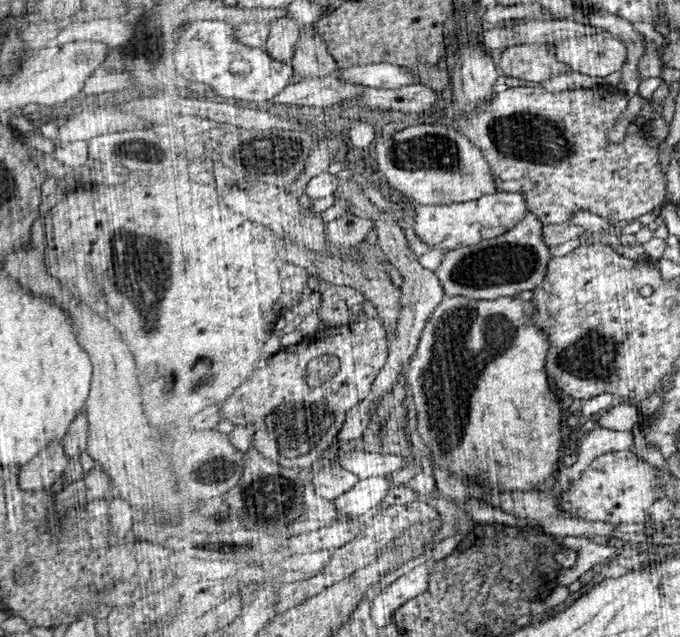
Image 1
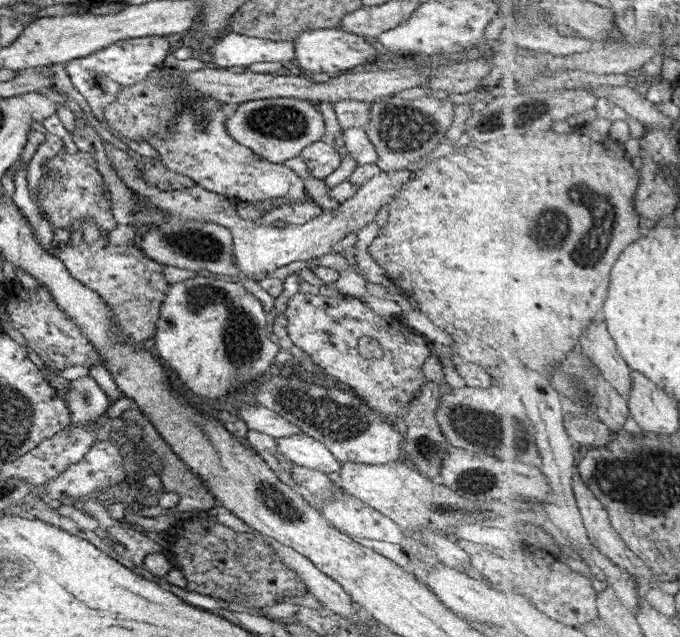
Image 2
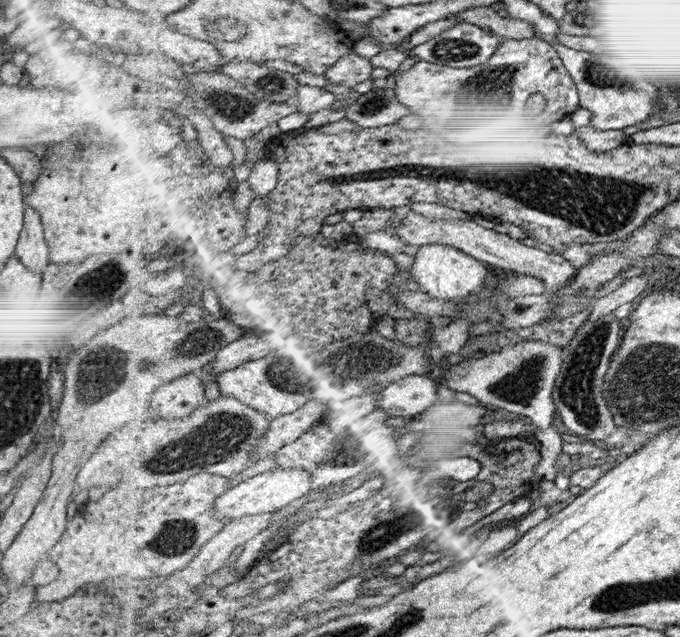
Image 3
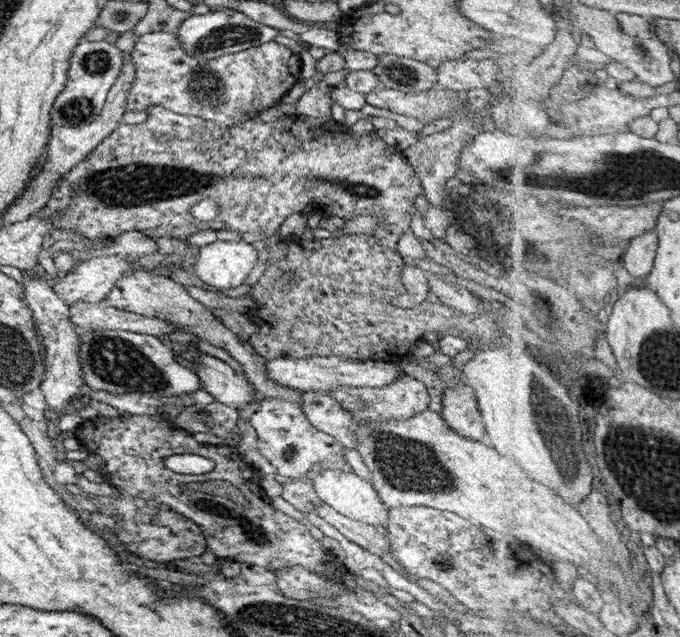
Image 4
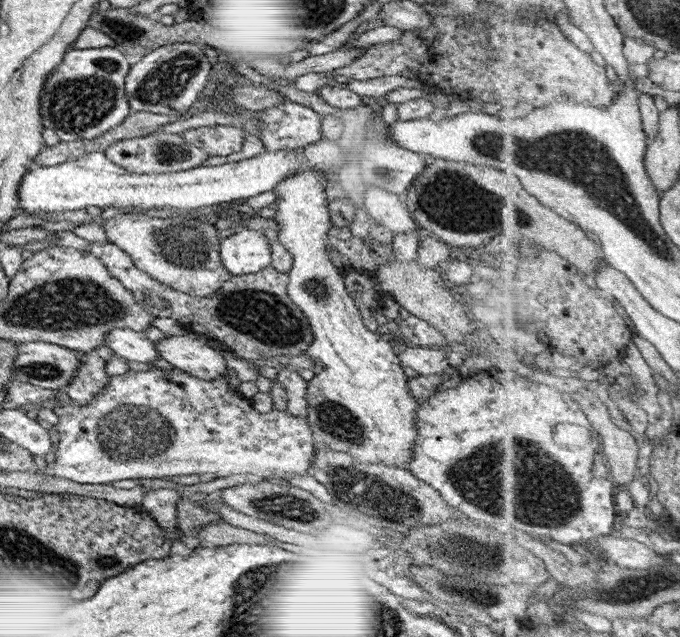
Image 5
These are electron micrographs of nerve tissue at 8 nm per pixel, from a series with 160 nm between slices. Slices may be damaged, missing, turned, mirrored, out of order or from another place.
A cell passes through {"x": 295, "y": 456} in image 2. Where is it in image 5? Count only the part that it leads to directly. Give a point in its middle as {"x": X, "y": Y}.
{"x": 133, "y": 346}

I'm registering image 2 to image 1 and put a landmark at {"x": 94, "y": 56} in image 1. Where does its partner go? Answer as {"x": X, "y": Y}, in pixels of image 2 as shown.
{"x": 583, "y": 17}

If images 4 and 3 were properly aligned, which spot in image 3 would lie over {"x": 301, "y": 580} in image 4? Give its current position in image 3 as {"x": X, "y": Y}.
{"x": 334, "y": 565}

